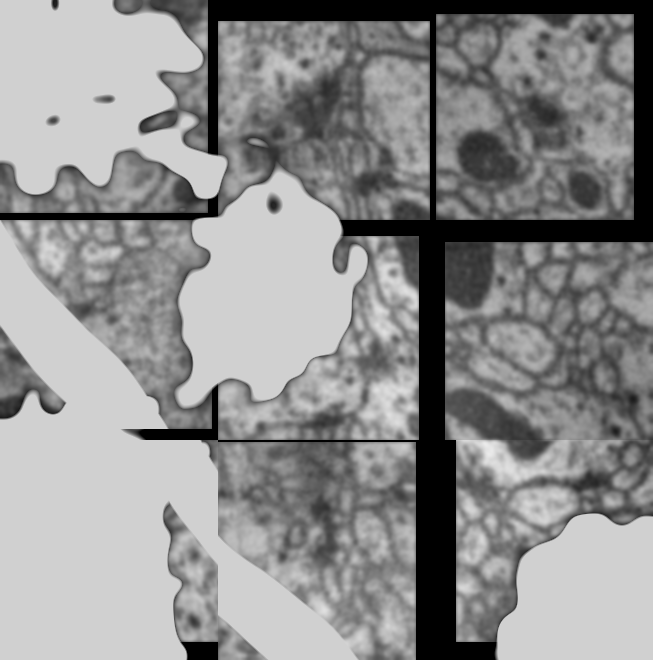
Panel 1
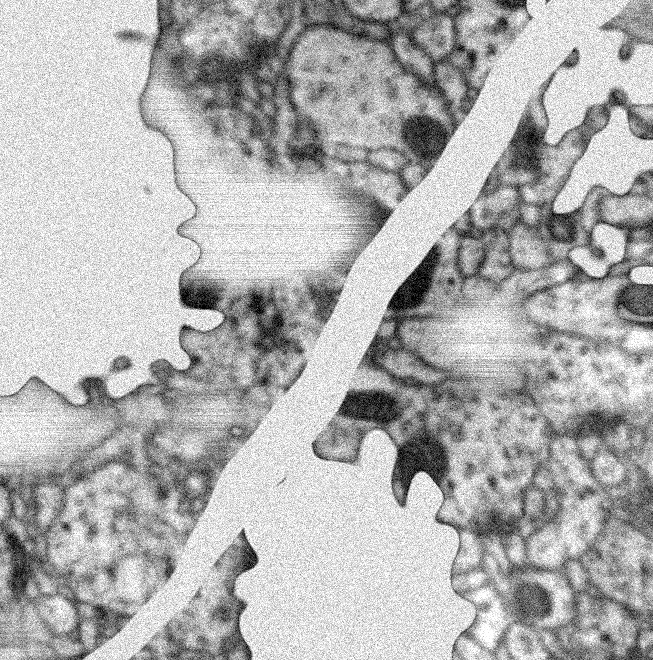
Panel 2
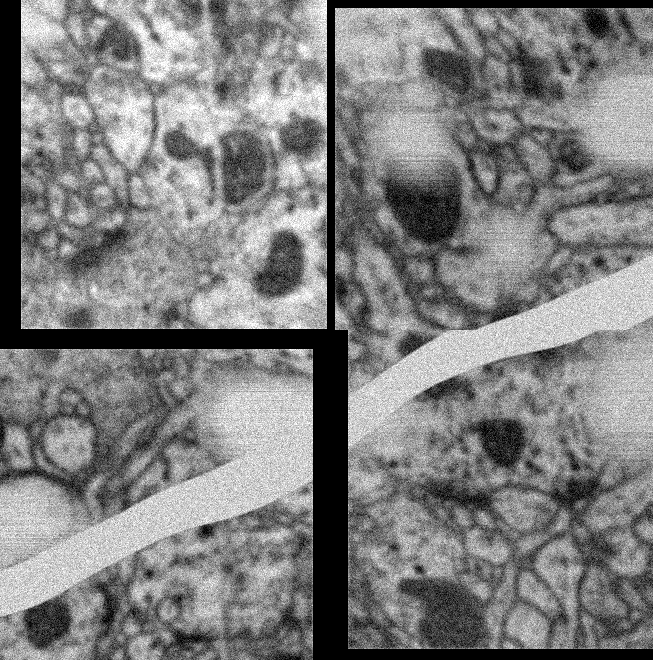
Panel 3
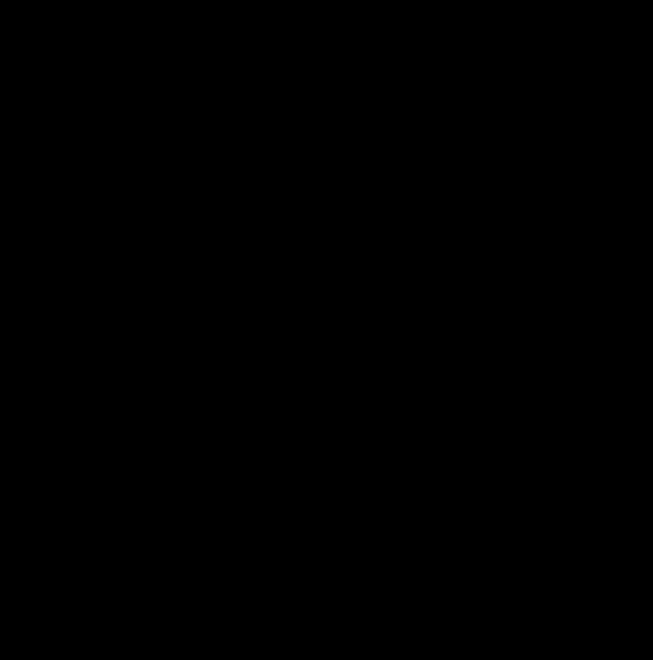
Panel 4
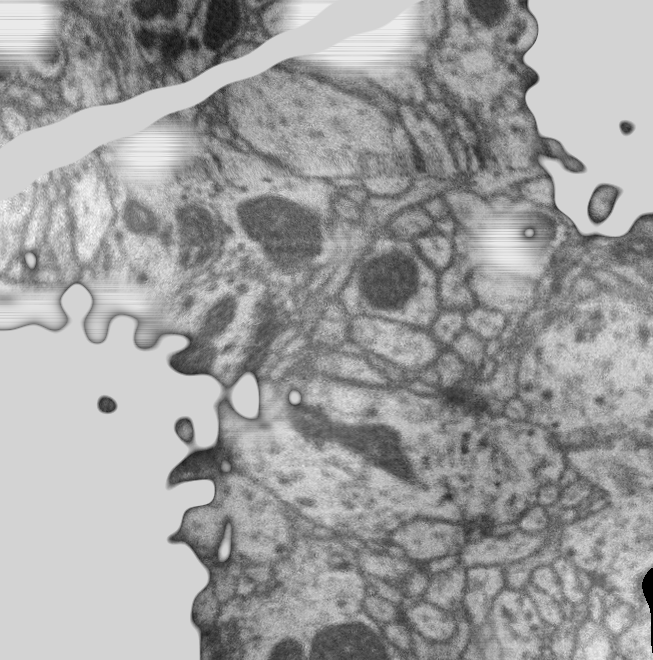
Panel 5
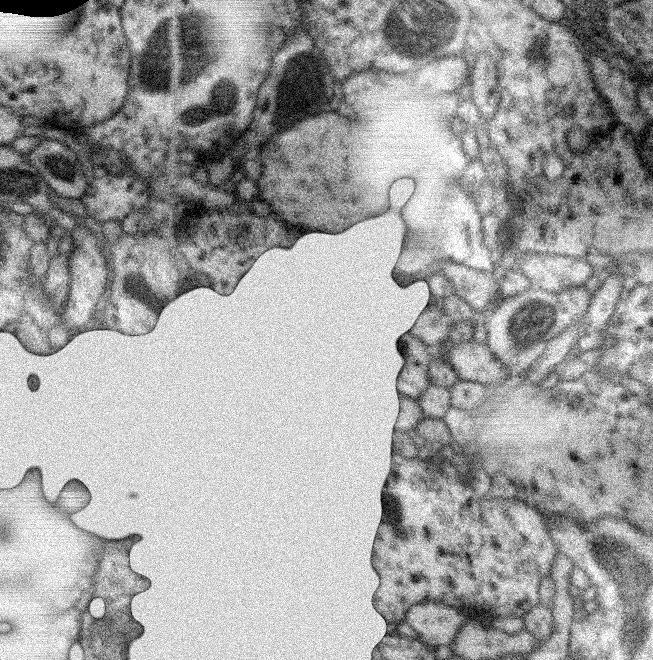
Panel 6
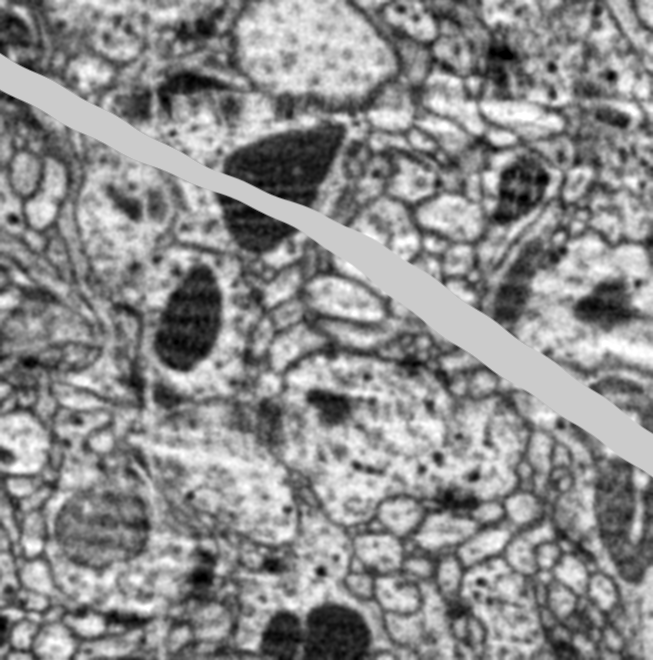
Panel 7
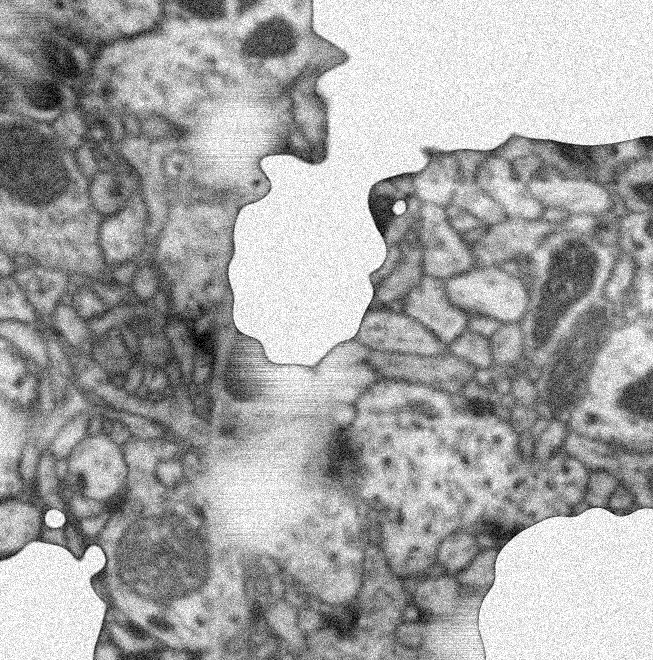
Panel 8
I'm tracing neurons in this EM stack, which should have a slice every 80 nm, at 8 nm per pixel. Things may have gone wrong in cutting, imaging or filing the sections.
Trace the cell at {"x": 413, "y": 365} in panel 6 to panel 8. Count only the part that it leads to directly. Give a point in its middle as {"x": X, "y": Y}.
{"x": 428, "y": 303}

